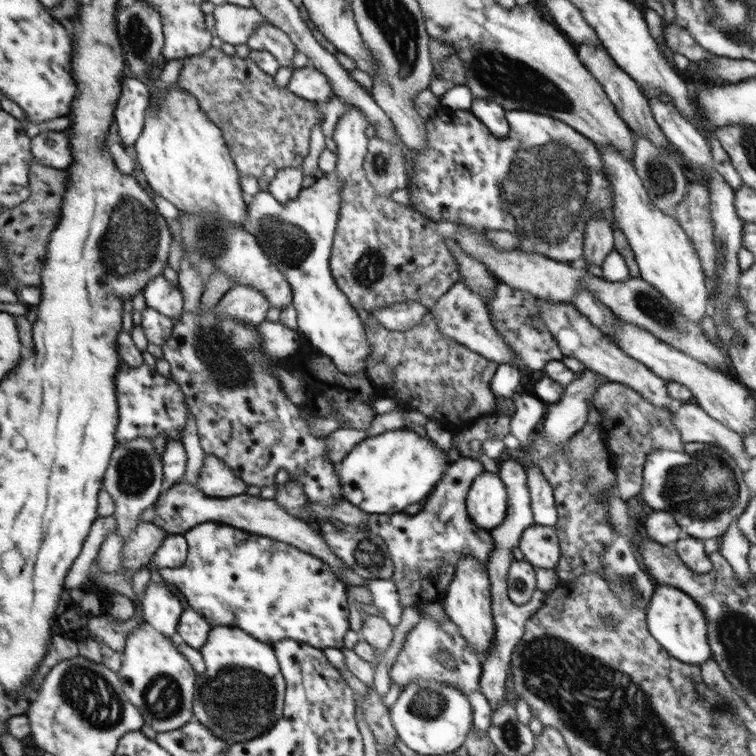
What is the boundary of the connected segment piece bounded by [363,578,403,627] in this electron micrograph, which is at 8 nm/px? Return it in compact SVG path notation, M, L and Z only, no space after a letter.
M391 578L368 579L363 586L372 593L373 604L382 612L382 616L396 627L402 618L403 611L396 583Z

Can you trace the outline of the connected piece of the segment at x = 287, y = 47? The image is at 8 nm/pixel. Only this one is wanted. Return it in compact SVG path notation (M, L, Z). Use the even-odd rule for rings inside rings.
M268 22L260 23L258 28L252 31L246 43L251 50L272 54L280 66L292 68L292 60L297 48L290 37L277 26Z

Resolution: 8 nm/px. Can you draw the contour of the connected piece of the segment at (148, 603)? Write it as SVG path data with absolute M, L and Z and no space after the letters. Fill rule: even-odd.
M150 581L141 603L145 622L154 625L164 636L177 639L177 624L183 611L180 599L166 585Z

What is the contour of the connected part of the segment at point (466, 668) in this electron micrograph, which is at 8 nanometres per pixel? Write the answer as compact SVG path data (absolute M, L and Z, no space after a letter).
M422 616L414 629L408 633L402 651L389 671L391 684L396 683L401 690L418 679L444 681L458 687L470 701L473 712L473 726L478 737L486 737L492 713L488 699L481 693L480 675L482 662L478 660L475 650L460 636L457 626L446 616L444 623Z

